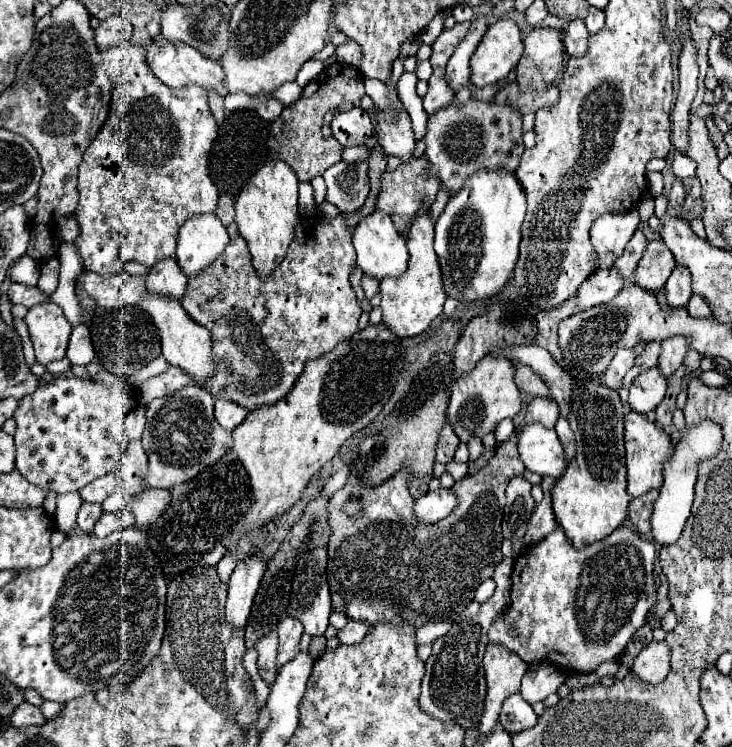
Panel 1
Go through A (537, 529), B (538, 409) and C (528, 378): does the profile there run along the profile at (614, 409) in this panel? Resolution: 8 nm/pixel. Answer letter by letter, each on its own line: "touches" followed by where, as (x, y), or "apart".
A: touches (554, 514)
B: touches (557, 404)
C: touches (537, 374)

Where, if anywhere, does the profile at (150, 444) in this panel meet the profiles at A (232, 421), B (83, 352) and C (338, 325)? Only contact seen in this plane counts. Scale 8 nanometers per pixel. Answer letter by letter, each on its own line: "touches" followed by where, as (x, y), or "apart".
A: touches (217, 419)
B: apart
C: touches (181, 388)

